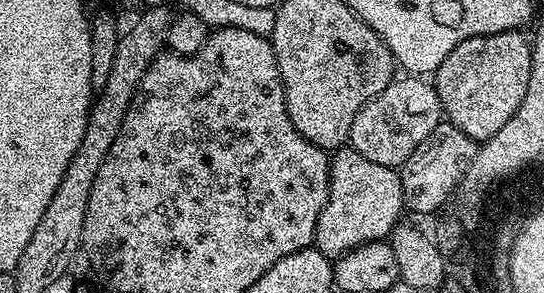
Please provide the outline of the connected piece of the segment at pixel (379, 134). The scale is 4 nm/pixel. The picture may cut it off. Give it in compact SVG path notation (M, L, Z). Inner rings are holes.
M396 78L381 94L370 99L359 110L353 121L353 129L349 140L350 150L357 152L361 157L365 157L377 165L385 165L396 169L402 167L403 162L413 153L413 149L417 149L417 145L421 145L421 141L425 141L425 137L429 137L429 133L433 133L435 127L440 126L441 116L443 115L443 106L439 104L435 88L426 78L404 78Z

